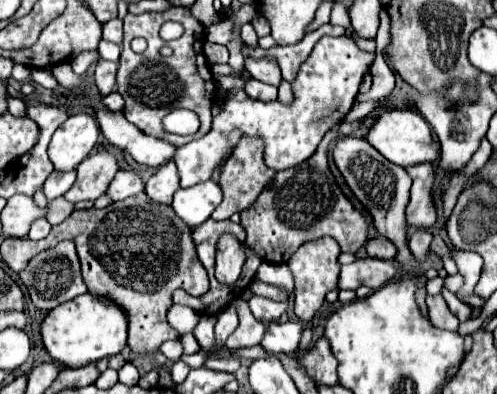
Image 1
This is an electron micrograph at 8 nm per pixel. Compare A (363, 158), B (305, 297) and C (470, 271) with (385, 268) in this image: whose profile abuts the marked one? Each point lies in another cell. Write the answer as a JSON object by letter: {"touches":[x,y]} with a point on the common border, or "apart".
{"A":{"touches":[396,265]},"B":{"touches":[338,276]},"C":"apart"}

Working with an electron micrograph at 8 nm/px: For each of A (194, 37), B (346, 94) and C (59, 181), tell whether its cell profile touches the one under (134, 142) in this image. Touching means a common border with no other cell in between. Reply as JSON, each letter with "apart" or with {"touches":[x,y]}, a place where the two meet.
{"A":{"touches":[135,124]},"B":{"touches":[175,153]},"C":"apart"}

